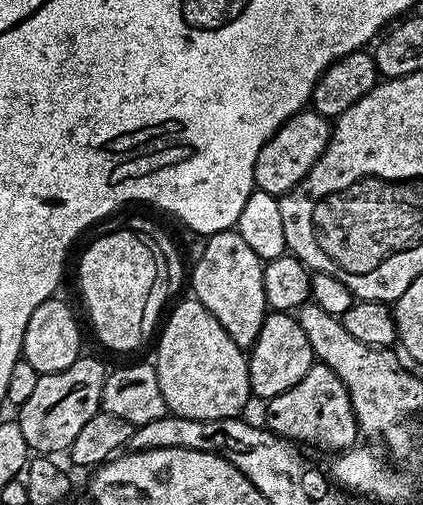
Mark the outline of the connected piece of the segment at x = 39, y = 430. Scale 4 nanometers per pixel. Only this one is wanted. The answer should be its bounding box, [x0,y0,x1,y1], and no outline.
[18,357,106,457]

